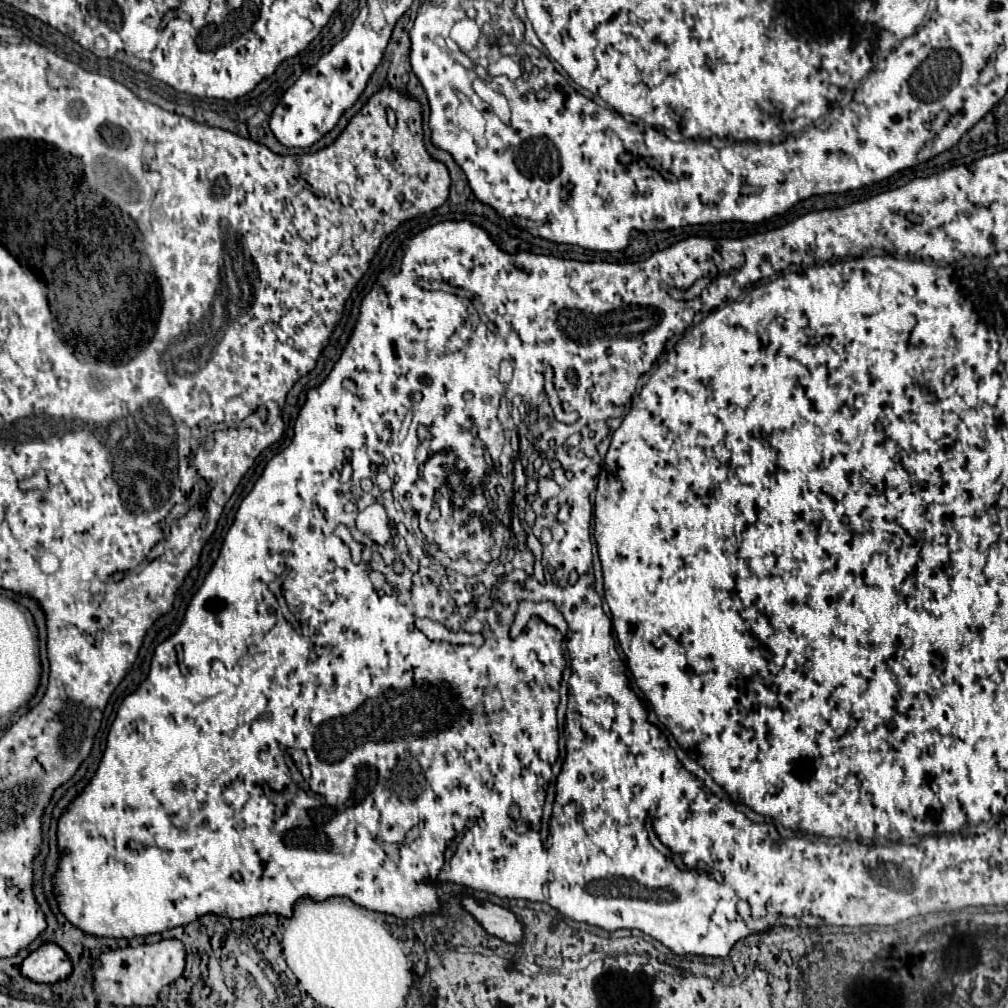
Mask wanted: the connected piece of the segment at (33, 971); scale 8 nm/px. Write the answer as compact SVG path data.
M42 944L22 962L22 974L34 982L60 982L72 974L72 962L60 946Z

